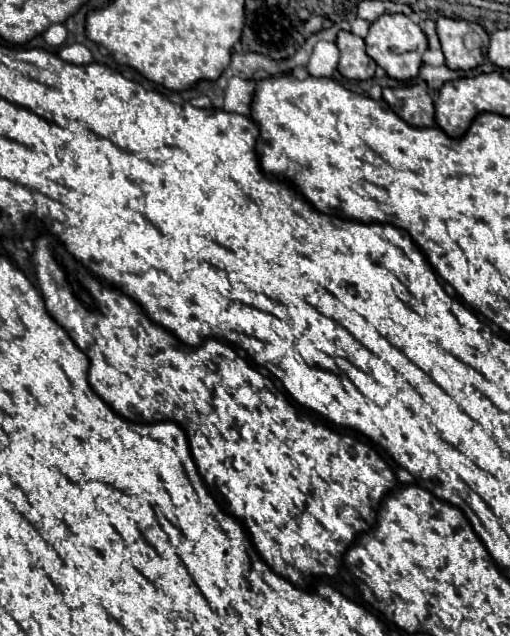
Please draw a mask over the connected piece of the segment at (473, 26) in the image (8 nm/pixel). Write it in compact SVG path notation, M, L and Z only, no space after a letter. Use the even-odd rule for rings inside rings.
M439 17L437 37L445 53L445 65L449 69L473 69L485 61L485 49L489 35L479 23Z

